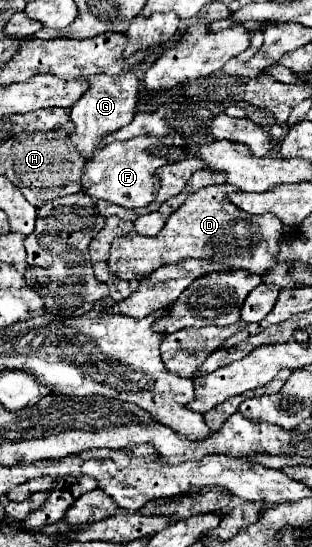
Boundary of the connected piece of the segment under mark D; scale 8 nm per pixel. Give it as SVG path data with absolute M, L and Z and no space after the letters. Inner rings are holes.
M225 182L191 194L179 206L179 210L169 216L167 224L155 238L139 236L135 232L117 238L111 248L111 270L121 280L143 280L161 264L175 264L187 258L203 258L217 260L231 268L243 268L263 278L265 272L277 264L275 258L279 246L261 246L259 230L251 230L257 226L253 216L227 200L227 194L231 192L239 192L239 188Z

